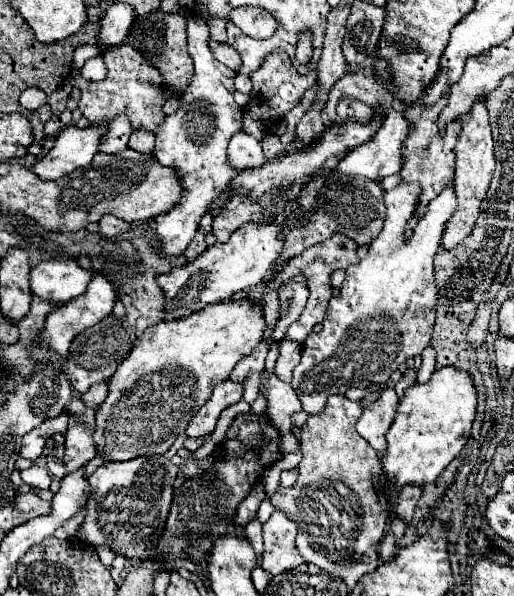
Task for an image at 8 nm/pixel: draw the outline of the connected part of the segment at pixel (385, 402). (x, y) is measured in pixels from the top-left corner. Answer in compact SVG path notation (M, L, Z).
M386 387L380 399L370 403L356 423L356 431L378 451L378 455L384 455L386 451L384 435L396 417L398 405L400 405L400 399L396 391Z

